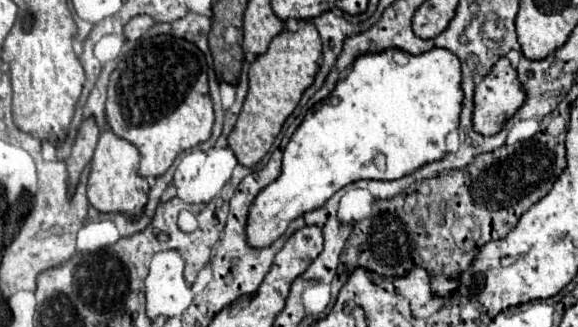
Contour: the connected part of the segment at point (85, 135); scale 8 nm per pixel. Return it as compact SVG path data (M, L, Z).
M85 119L81 129L79 129L79 135L73 143L73 151L71 151L71 157L67 159L67 173L69 173L69 191L73 193L77 183L79 183L79 177L85 169L85 165L91 161L93 157L93 151L97 147L97 141L99 141L99 129L95 125L93 119Z

